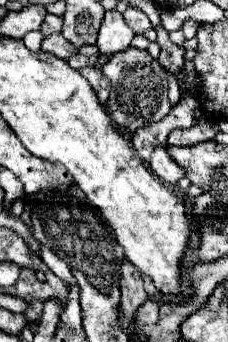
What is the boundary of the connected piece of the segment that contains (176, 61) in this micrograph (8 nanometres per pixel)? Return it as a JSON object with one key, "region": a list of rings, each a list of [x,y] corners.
{"region":[[[157,25],[155,31],[157,31],[157,43],[159,43],[159,47],[161,47],[161,55],[159,55],[157,61],[159,61],[167,71],[171,71],[171,73],[175,75],[175,73],[183,67],[183,53],[185,53],[185,49],[179,47],[179,45],[175,45],[175,43],[171,43],[169,33],[167,33],[161,25]]]}

